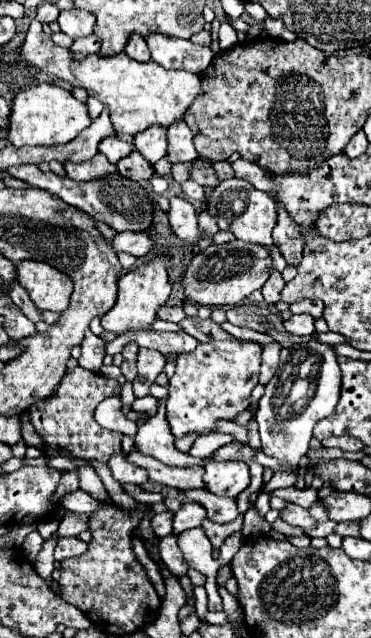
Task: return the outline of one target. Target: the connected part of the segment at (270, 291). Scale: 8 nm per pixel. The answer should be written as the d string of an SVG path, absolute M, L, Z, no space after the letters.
M272 270L268 282L262 286L262 296L268 304L276 304L280 300L280 290L286 282L282 280L282 274L278 270Z

